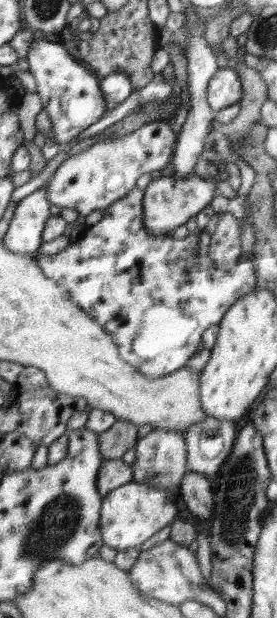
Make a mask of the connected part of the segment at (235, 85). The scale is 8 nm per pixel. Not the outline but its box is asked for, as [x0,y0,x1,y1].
[207,67,243,114]

